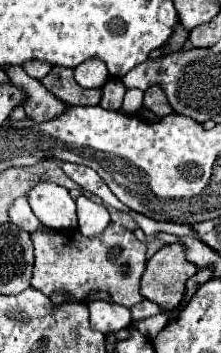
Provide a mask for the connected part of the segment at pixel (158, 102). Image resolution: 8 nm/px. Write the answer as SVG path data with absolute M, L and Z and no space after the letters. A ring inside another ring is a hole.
M149 87L145 91L145 99L143 99L145 105L149 105L149 111L153 111L157 117L163 117L163 115L169 115L173 109L165 97L165 93L161 91L161 87Z

